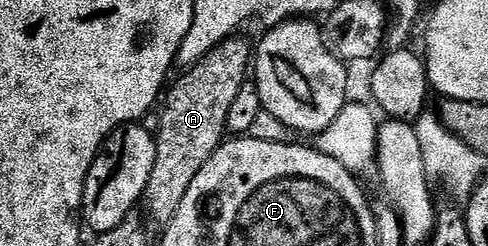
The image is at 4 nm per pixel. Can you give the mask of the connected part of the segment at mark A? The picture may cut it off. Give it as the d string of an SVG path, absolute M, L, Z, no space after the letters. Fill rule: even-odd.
M240 36L223 40L206 58L185 69L176 82L167 89L162 114L156 129L156 161L150 174L143 199L148 200L148 216L160 226L174 218L190 182L198 178L198 170L219 150L227 135L227 115L231 103L242 86L247 83L246 72L252 62L252 46Z

